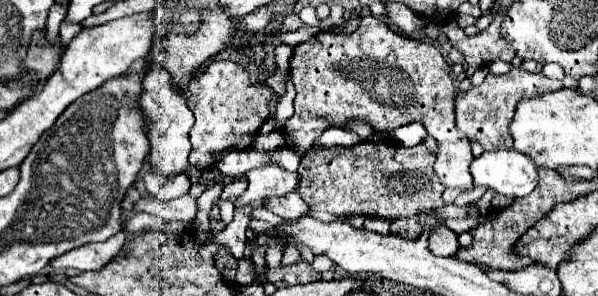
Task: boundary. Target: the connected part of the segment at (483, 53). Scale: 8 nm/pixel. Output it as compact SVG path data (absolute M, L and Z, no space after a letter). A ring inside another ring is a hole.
M494 16L490 26L474 36L467 36L464 30L458 26L455 20L448 20L442 24L442 32L446 32L449 41L454 48L458 48L468 62L466 74L472 76L476 68L481 68L492 60L506 60L510 62L516 52L504 38L500 38L500 22L502 18ZM488 32L488 34L486 34Z

